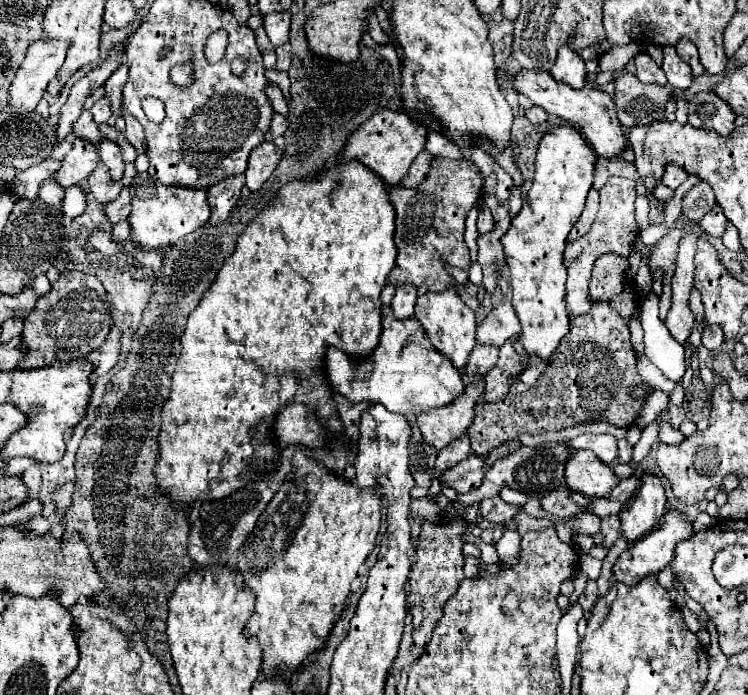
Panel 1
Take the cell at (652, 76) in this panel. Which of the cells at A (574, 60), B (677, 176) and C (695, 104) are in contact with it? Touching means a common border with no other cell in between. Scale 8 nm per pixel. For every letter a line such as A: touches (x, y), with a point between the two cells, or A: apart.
A: apart
B: apart
C: apart

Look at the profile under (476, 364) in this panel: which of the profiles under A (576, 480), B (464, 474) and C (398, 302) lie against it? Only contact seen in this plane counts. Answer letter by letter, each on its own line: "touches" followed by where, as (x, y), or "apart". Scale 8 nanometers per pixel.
A: apart
B: apart
C: apart

